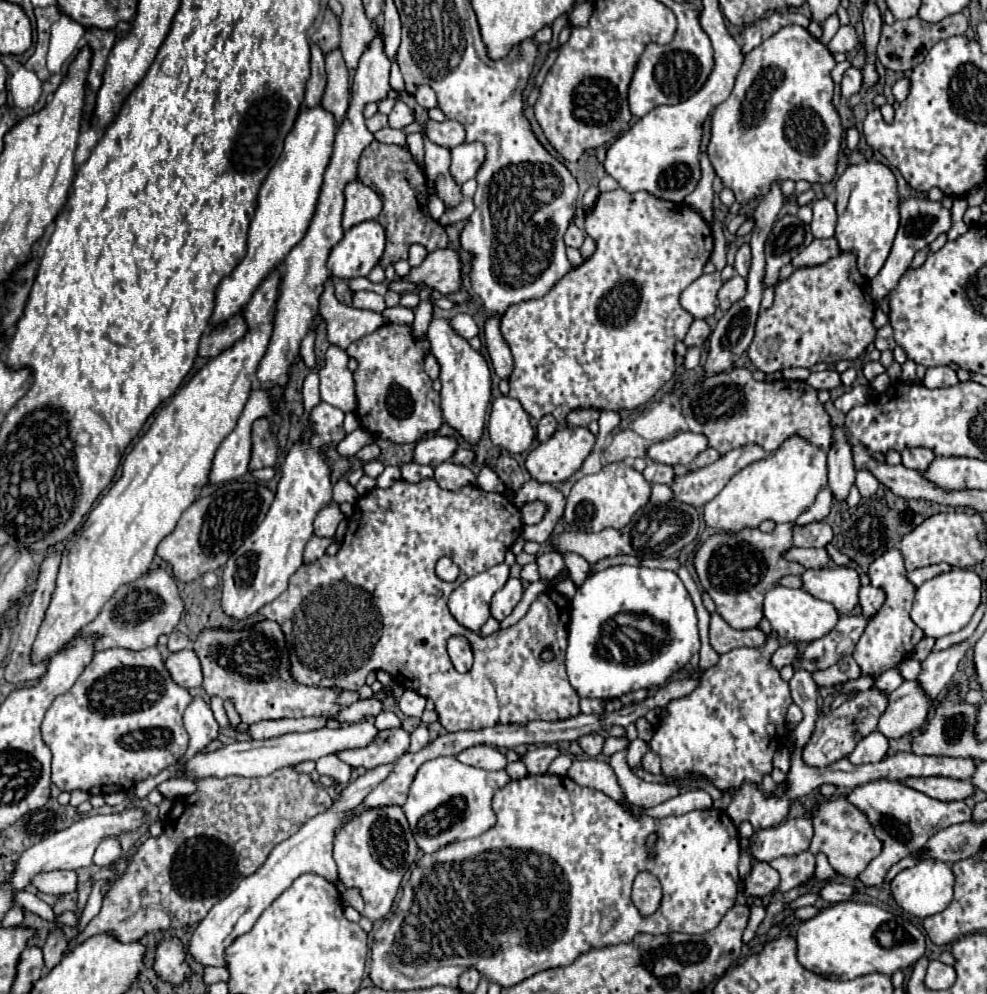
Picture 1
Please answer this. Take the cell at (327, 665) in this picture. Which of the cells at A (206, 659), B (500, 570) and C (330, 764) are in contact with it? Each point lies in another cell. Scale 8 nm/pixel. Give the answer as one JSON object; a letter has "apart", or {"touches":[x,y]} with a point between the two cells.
{"A":{"touches":[289,669]},"B":{"touches":[455,588]},"C":"apart"}

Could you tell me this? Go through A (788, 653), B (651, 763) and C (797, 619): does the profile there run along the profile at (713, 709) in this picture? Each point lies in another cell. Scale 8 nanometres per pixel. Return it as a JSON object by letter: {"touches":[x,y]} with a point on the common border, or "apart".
{"A":{"touches":[771,658]},"B":{"touches":[659,759]},"C":{"touches":[777,635]}}

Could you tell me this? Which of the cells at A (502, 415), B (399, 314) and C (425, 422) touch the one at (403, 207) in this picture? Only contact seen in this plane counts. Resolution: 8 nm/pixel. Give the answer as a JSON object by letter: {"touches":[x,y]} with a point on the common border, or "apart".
{"A":"apart","B":"apart","C":"apart"}

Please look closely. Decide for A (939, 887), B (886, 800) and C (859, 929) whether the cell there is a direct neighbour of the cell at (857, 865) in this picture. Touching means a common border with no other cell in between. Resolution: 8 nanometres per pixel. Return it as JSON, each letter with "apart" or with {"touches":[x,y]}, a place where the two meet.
{"A":"apart","B":{"touches":[873,832]},"C":"apart"}

